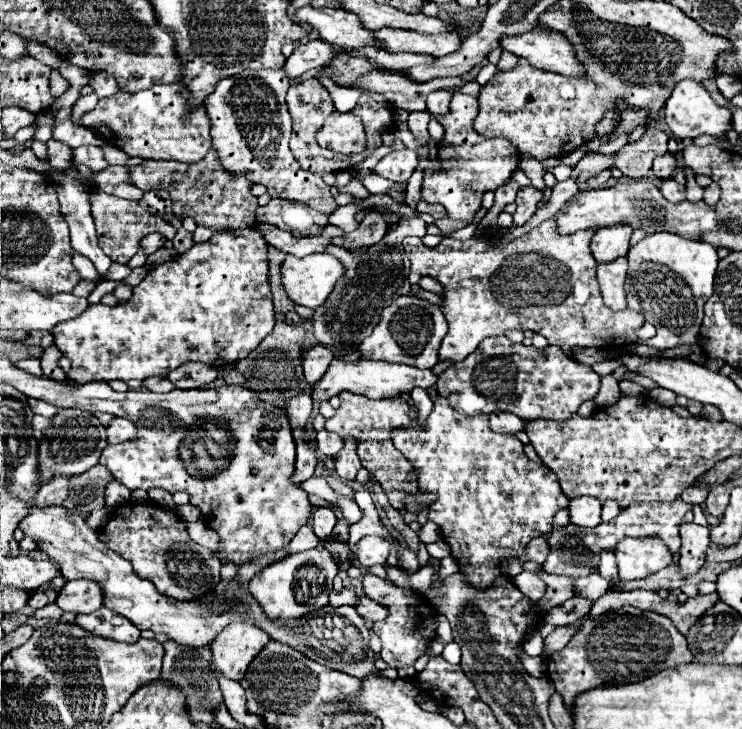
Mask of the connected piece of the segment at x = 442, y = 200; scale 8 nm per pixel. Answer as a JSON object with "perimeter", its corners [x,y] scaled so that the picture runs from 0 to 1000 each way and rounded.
{"perimeter":[[[615,125],[606,139],[604,158],[588,163],[598,174],[598,188],[590,193],[588,204],[588,218],[593,226],[571,226],[571,215],[563,224],[563,232],[571,237],[566,262],[569,276],[598,281],[609,300],[639,300],[642,289],[650,284],[650,267],[679,254],[698,232],[701,221],[695,202],[685,196],[685,191],[655,191],[636,177],[642,158],[644,136]]]}

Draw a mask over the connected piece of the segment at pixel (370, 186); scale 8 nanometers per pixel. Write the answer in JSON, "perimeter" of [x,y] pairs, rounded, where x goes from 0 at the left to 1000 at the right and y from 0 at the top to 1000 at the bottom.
{"perimeter":[[[504,237],[491,240],[491,243],[474,243],[474,246],[482,246],[496,259],[496,265],[501,265],[501,267],[507,267],[507,265],[523,265],[523,259],[528,257],[528,251],[523,246],[509,243]]]}

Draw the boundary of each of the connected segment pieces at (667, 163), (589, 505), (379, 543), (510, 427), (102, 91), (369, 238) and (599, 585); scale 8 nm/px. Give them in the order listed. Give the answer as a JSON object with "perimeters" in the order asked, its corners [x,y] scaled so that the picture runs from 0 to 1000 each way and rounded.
{"perimeters":[[[[898,210],[898,213],[881,218],[881,229],[879,229],[879,235],[881,235],[881,240],[884,240],[889,248],[903,246],[903,243],[908,240],[911,232],[914,232],[914,218],[911,218],[908,210]]],[[[776,682],[768,684],[768,717],[779,723],[803,723],[809,720],[809,687],[801,682]]],[[[491,737],[477,748],[474,756],[488,778],[501,778],[507,772],[518,775],[526,759],[526,745],[515,737]]],[[[666,567],[658,569],[660,575],[660,586],[663,591],[674,591],[674,594],[698,594],[706,591],[706,575],[690,569],[690,567]]],[[[124,100],[121,103],[121,117],[127,122],[127,128],[137,136],[137,133],[146,133],[146,130],[154,130],[159,125],[159,117],[156,117],[156,108],[148,106],[146,100]]],[[[496,287],[496,289],[493,289],[493,298],[487,303],[484,311],[477,318],[468,321],[466,328],[464,328],[464,325],[450,328],[450,333],[453,333],[453,336],[462,336],[466,342],[501,339],[501,336],[507,336],[520,320],[523,320],[523,309],[520,309],[518,298],[515,298],[509,289]]],[[[798,786],[792,791],[776,794],[776,813],[787,816],[787,819],[792,819],[798,824],[811,819],[819,811],[819,805],[822,805],[822,800],[814,791],[809,791],[809,786]]]]}

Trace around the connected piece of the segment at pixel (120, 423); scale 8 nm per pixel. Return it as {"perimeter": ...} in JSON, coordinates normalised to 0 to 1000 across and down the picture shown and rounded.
{"perimeter":[[[154,572],[148,578],[148,583],[143,586],[143,591],[146,591],[146,608],[156,610],[156,608],[167,608],[167,605],[178,602],[183,597],[183,583],[175,575]]]}

